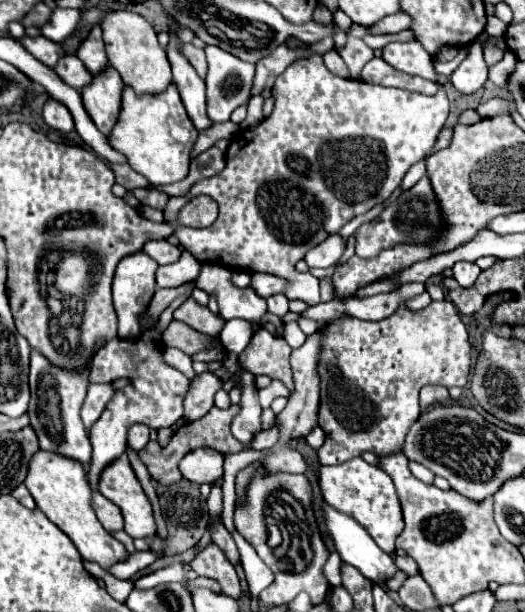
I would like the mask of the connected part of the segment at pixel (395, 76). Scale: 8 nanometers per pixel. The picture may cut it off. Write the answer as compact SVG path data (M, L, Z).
M372 58L360 72L360 78L370 84L382 84L382 86L398 86L398 88L416 88L418 92L428 92L434 94L440 90L440 84L420 78L420 76L410 76L406 72L400 72L386 64L382 58Z

